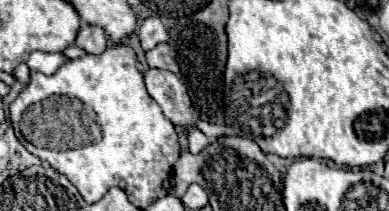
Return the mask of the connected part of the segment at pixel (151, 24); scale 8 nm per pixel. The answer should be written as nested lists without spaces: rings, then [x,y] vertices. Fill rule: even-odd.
[[[150,16],[142,22],[140,30],[138,30],[138,36],[140,36],[140,42],[142,42],[142,48],[148,52],[152,50],[156,44],[160,42],[168,42],[168,32],[164,28],[164,24],[160,22],[158,16]]]

